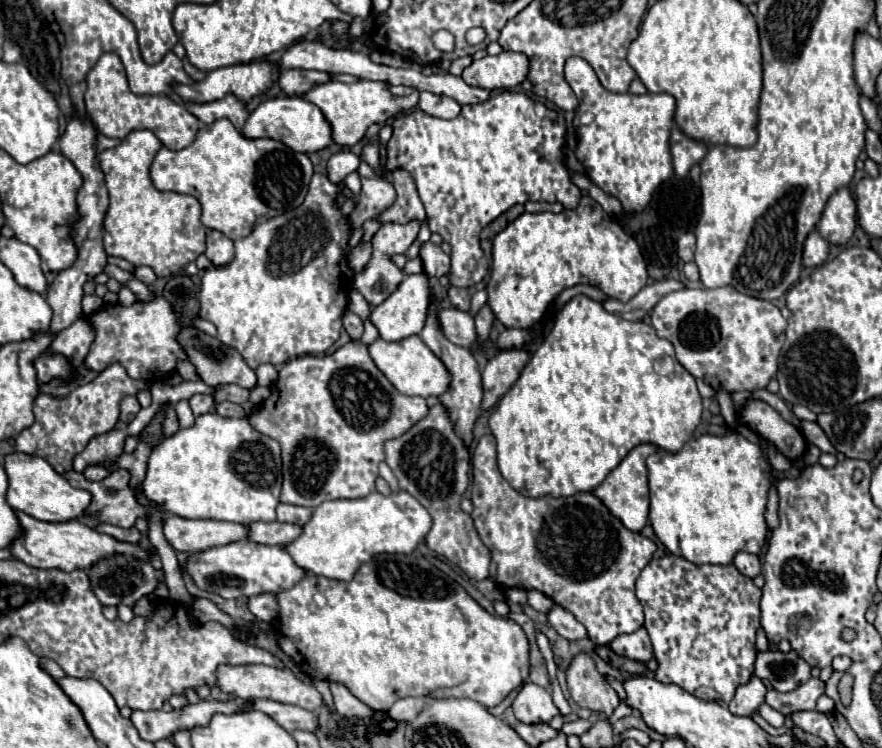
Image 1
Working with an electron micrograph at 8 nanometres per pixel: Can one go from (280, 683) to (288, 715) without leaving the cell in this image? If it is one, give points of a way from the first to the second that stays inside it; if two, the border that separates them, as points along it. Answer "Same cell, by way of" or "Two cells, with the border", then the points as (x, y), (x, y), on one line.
Two cells, with the border (248, 701), (271, 699), (275, 700), (275, 702), (281, 702), (281, 704), (297, 705), (299, 708), (317, 713)

